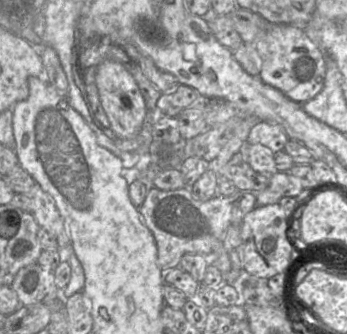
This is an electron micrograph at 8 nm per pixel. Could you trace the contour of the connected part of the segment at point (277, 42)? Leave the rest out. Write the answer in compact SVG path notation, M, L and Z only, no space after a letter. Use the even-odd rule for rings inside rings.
M269 24L251 44L254 44L261 59L258 77L264 83L300 104L313 99L322 90L326 76L325 54L307 35L303 26Z

